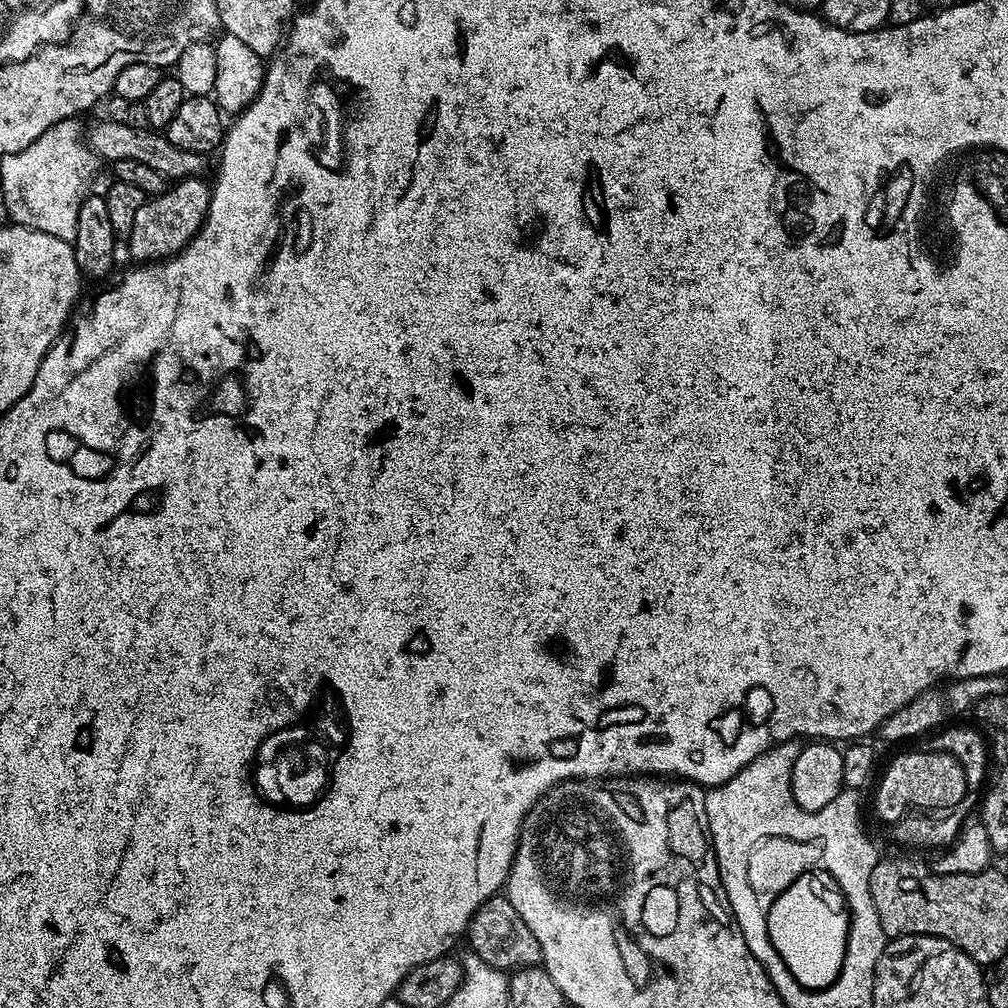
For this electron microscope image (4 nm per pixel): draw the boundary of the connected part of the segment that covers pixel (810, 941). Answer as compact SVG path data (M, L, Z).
M814 872L801 875L784 892L777 895L767 909L767 932L774 947L784 952L789 967L804 980L804 984L826 984L840 967L840 952L843 952L844 931L846 931L847 904L843 893L835 885L825 882Z

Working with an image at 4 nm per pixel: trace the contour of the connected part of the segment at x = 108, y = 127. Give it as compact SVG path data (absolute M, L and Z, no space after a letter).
M103 118L92 129L86 132L86 143L101 161L111 162L122 158L131 158L133 162L142 162L142 166L150 166L150 170L158 170L165 181L175 182L188 176L199 177L204 168L205 157L199 152L182 150L168 141L167 135L156 130L141 130L128 126L119 120Z

